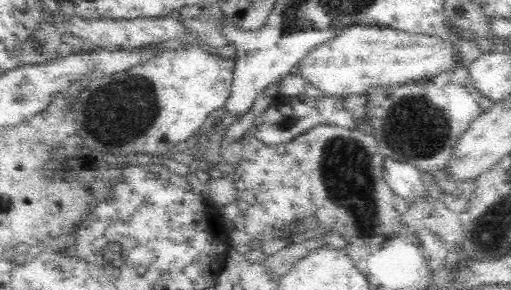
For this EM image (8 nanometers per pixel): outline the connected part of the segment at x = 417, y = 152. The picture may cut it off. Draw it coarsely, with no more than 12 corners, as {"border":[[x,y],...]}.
{"border":[[463,62],[375,86],[362,113],[385,158],[464,205],[449,171],[486,104]]}

